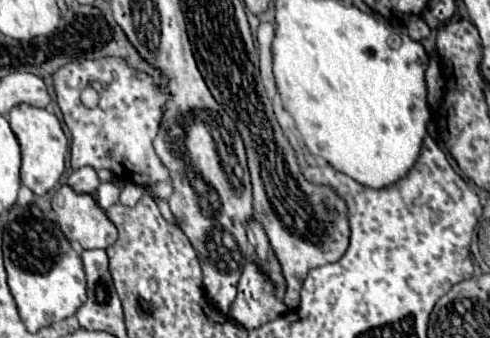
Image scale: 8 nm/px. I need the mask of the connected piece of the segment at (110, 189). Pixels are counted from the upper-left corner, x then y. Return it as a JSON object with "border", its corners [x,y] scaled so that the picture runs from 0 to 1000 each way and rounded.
{"border":[[[251,536],[243,541],[206,541],[202,559],[198,559],[198,601],[210,612],[210,618],[222,618],[227,607],[239,601],[243,589],[243,571],[251,559]]]}

